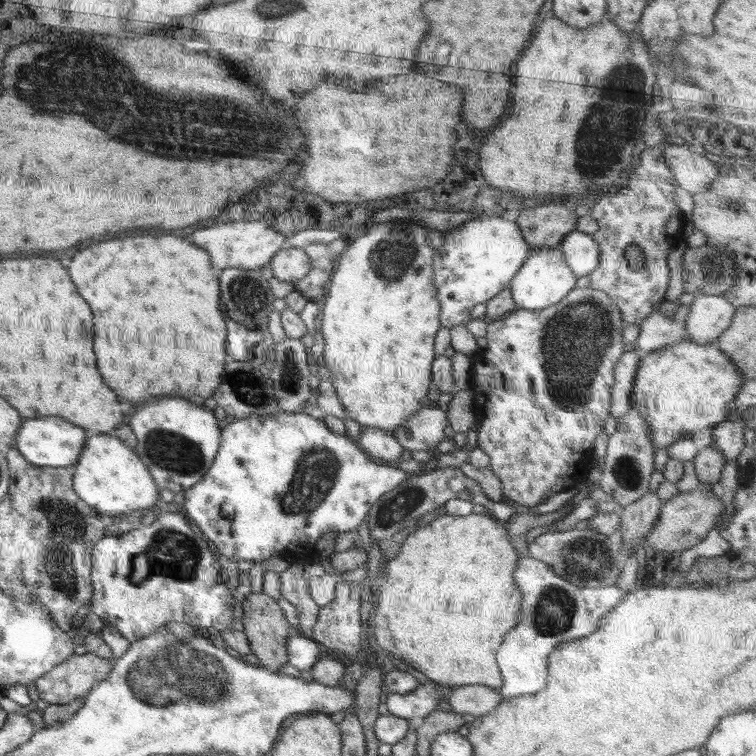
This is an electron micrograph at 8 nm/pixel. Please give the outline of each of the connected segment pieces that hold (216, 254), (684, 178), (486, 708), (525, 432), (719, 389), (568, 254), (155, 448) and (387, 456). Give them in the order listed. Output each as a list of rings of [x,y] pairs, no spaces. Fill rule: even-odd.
[[[232,222],[232,224],[218,224],[204,230],[194,232],[192,244],[204,248],[210,254],[212,266],[216,268],[230,268],[230,266],[245,269],[261,269],[272,260],[284,244],[284,234],[272,230],[266,222]]]
[[[685,145],[668,146],[663,150],[663,155],[678,186],[692,195],[706,190],[722,174],[722,170],[716,168],[716,160],[710,160],[706,154],[693,153]]]
[[[482,684],[453,687],[449,696],[449,704],[455,713],[470,713],[478,718],[494,710],[503,700],[500,690]]]
[[[592,287],[589,288],[576,288],[572,289],[556,306],[549,306],[548,308],[544,308],[544,310],[532,310],[532,312],[528,312],[528,310],[517,309],[516,311],[510,313],[503,319],[498,319],[494,322],[491,322],[487,326],[487,334],[484,336],[487,340],[486,346],[484,350],[477,348],[471,357],[471,377],[470,377],[470,391],[473,394],[474,404],[475,404],[475,418],[476,418],[476,427],[478,431],[477,435],[477,446],[479,446],[488,456],[490,457],[490,465],[489,469],[494,472],[496,477],[500,479],[502,483],[502,493],[505,500],[509,502],[517,502],[518,505],[521,506],[522,510],[533,508],[539,504],[543,504],[549,500],[550,497],[559,494],[561,492],[566,492],[571,489],[580,488],[582,484],[585,484],[588,480],[588,473],[593,468],[591,465],[591,461],[593,460],[593,446],[594,440],[596,440],[596,436],[604,431],[604,420],[609,416],[609,410],[611,409],[611,390],[612,385],[614,384],[614,366],[618,362],[618,359],[622,354],[624,354],[625,350],[629,348],[629,346],[624,344],[622,341],[622,331],[626,327],[626,323],[623,322],[620,311],[618,307],[615,305],[615,302],[611,300],[611,298],[604,294],[601,290],[594,290]]]
[[[689,337],[647,354],[637,366],[629,399],[631,407],[645,418],[651,443],[656,449],[667,448],[687,434],[692,435],[726,421],[729,406],[746,382],[716,341],[700,346]]]
[[[574,230],[564,236],[558,247],[576,279],[586,277],[598,266],[599,248],[591,234]]]
[[[182,398],[148,400],[125,420],[137,438],[133,451],[154,477],[154,483],[173,493],[190,490],[204,478],[218,452],[221,437],[218,422],[213,411],[201,402],[186,402]]]
[[[362,428],[357,444],[376,462],[398,460],[404,447],[386,430],[381,428]]]

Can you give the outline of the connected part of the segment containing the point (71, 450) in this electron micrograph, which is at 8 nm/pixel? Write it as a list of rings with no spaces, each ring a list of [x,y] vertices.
[[[60,417],[26,419],[20,425],[13,447],[31,464],[43,467],[65,467],[76,462],[89,433]]]

